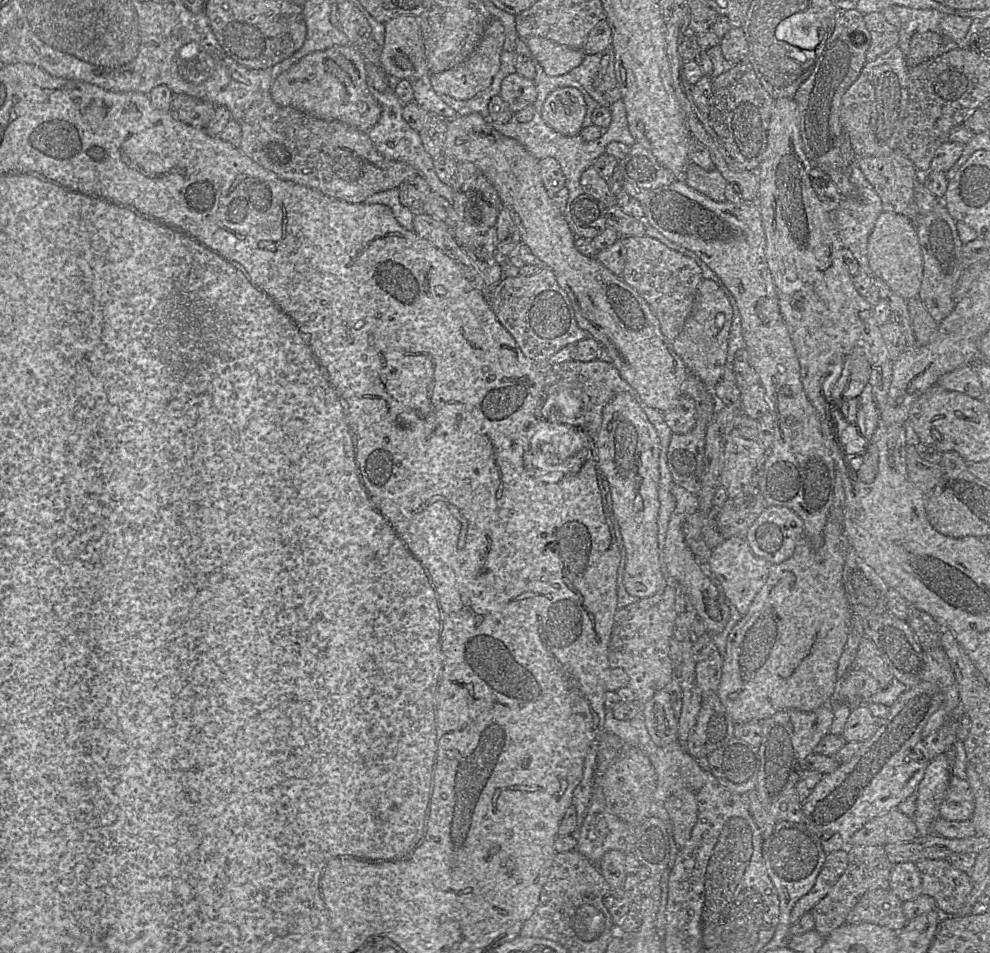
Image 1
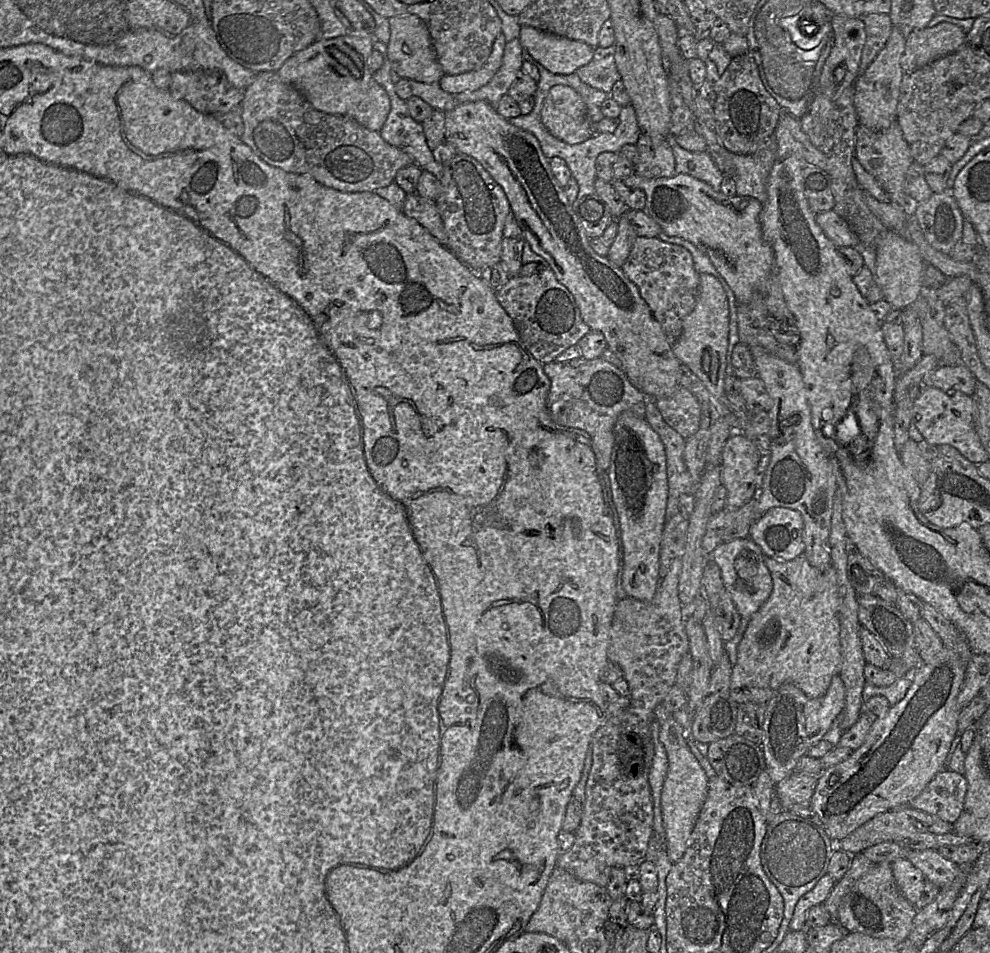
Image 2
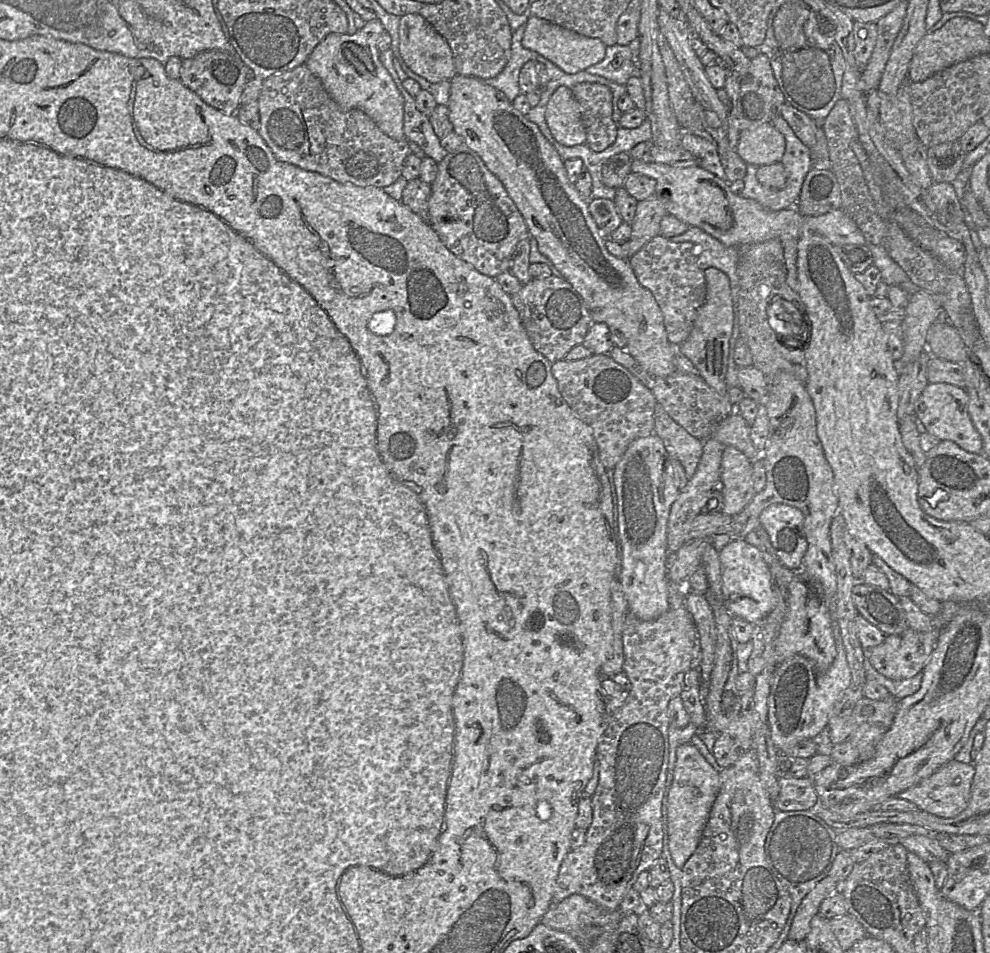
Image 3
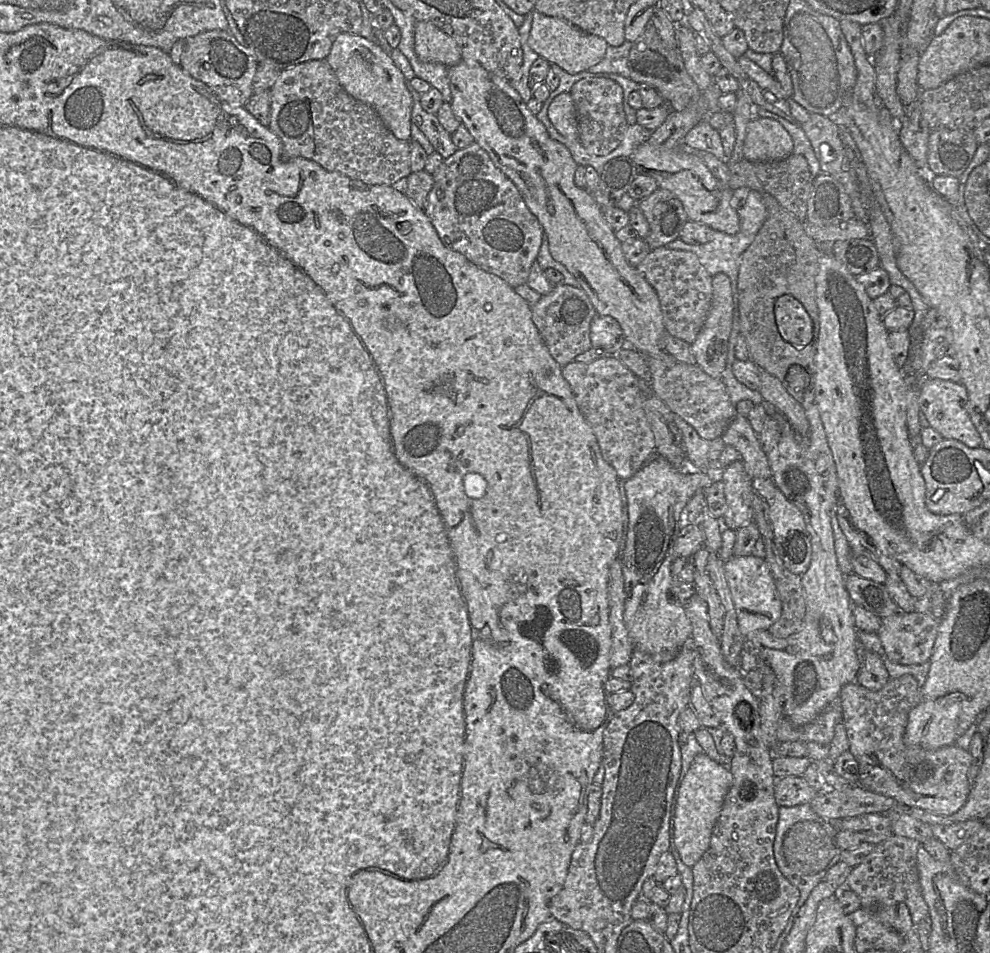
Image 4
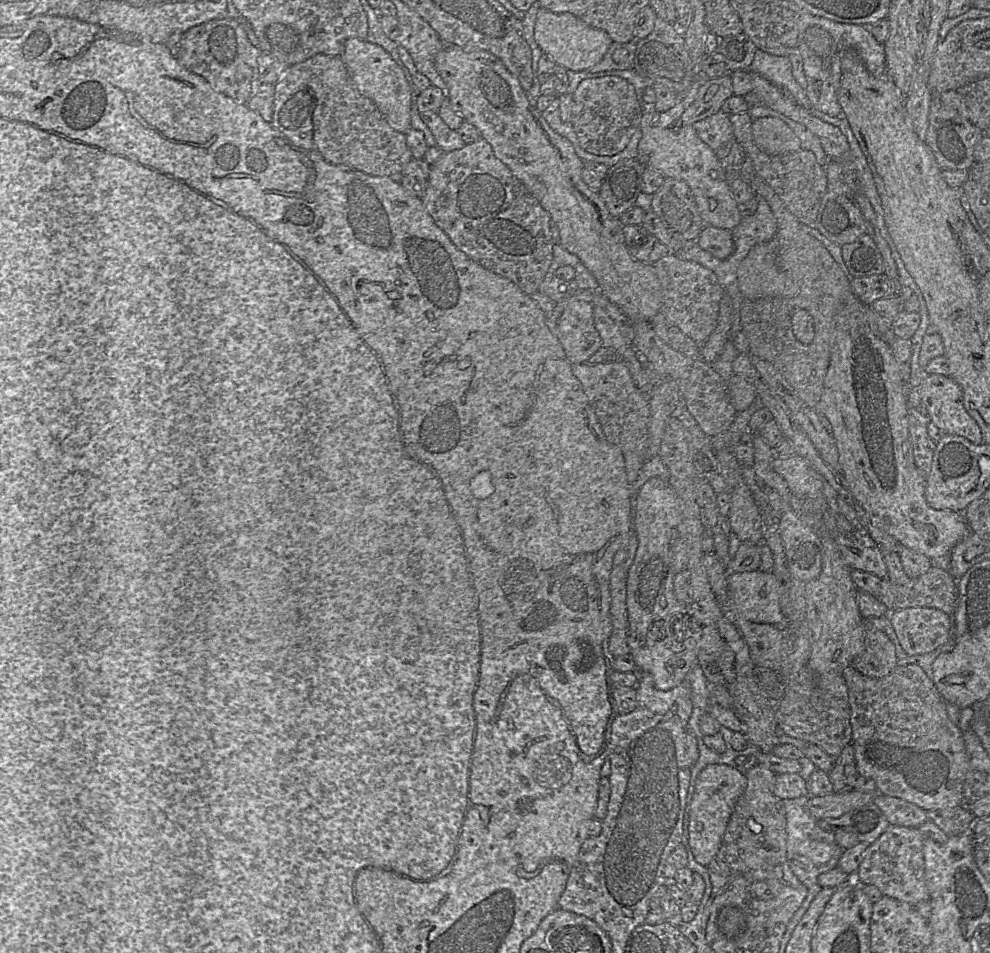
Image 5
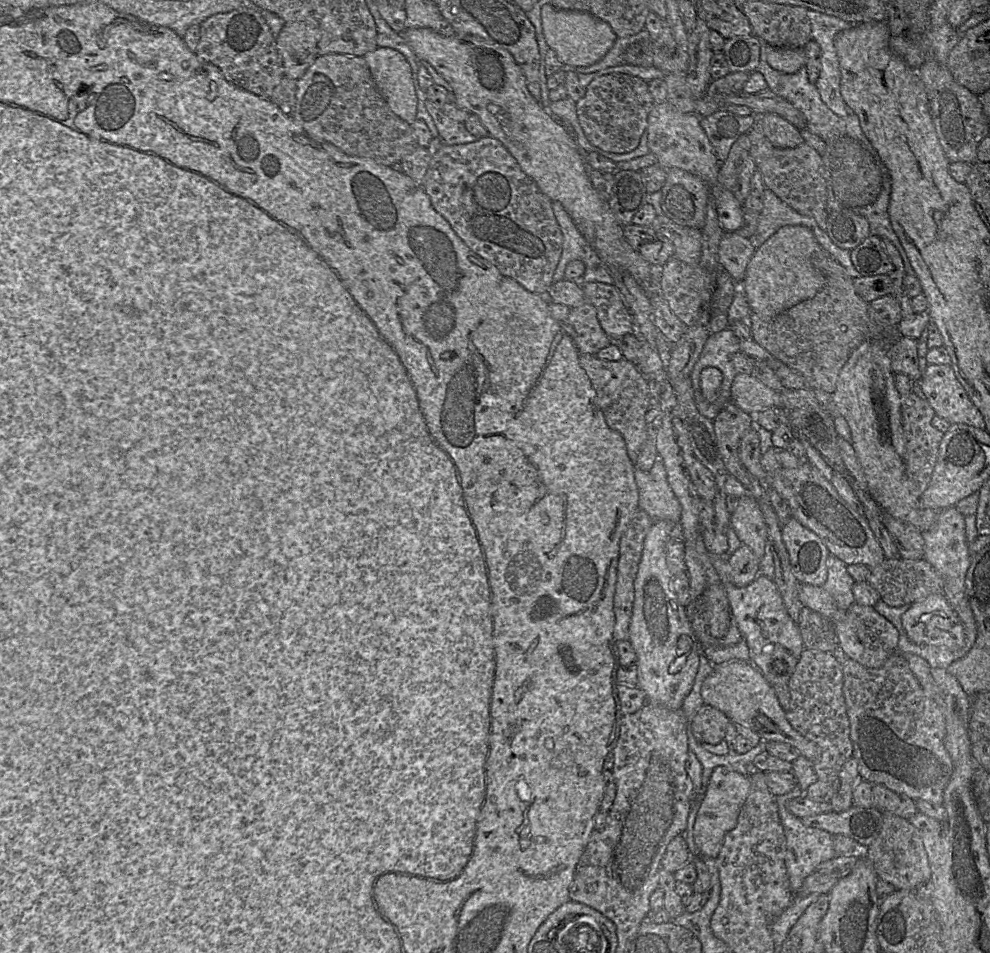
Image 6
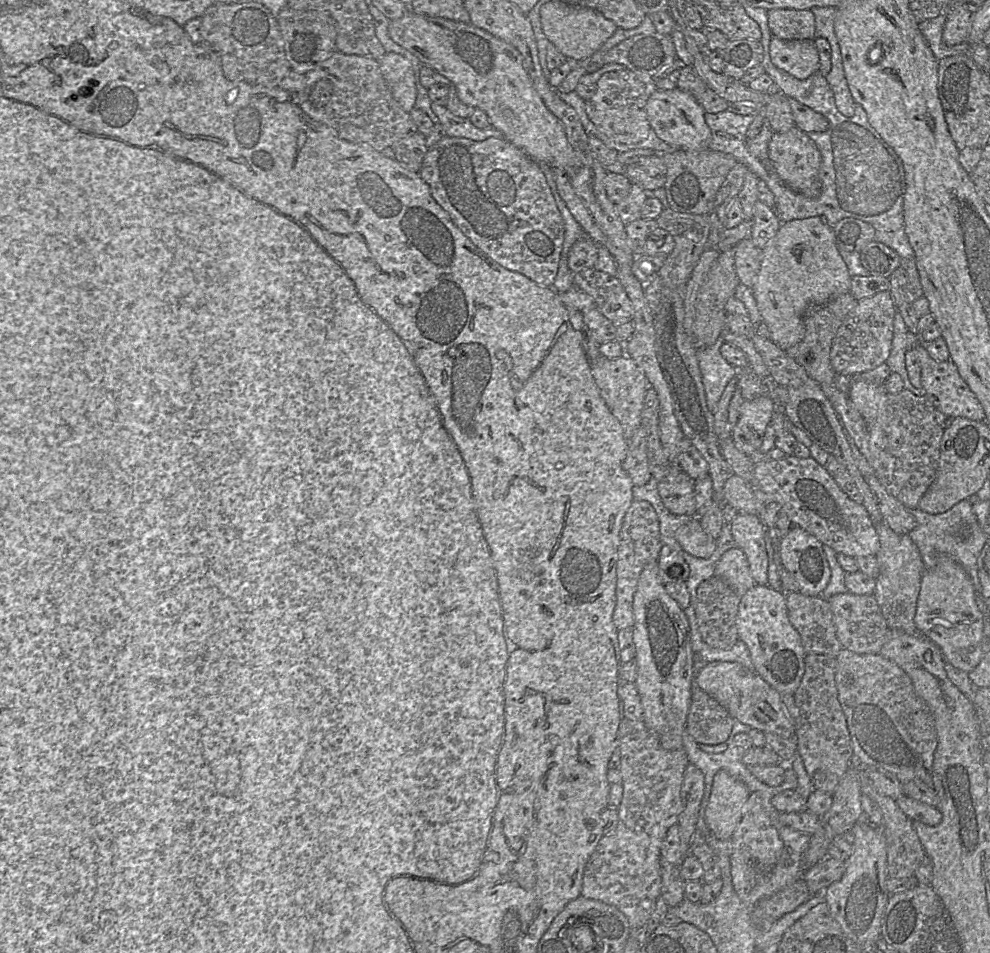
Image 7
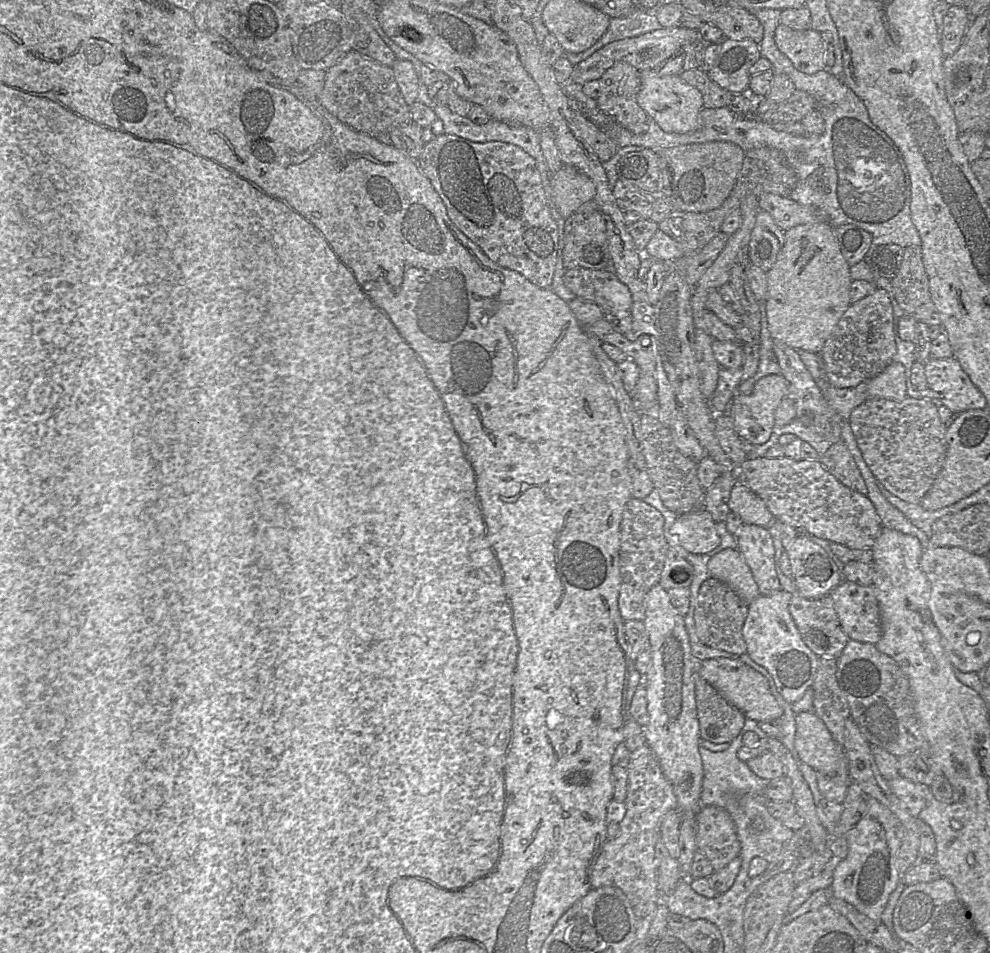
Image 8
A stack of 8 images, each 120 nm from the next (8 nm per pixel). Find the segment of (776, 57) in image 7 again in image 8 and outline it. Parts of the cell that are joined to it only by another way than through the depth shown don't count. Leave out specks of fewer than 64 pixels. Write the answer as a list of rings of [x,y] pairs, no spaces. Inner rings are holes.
[[[779,24],[775,30],[775,43],[800,72],[814,74],[819,70],[827,69],[825,44],[820,32],[812,28],[794,30]]]

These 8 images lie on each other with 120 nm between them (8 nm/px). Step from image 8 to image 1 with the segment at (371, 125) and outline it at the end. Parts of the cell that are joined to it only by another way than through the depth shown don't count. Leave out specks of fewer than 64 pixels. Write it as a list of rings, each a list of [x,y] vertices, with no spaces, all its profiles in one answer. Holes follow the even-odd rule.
[[[271,94],[260,97],[247,109],[240,126],[239,150],[243,154],[285,181],[311,188],[338,200],[362,203],[376,192],[398,188],[405,180],[420,175],[411,165],[382,156],[366,132],[340,121],[322,120],[294,108],[280,106],[274,102]]]

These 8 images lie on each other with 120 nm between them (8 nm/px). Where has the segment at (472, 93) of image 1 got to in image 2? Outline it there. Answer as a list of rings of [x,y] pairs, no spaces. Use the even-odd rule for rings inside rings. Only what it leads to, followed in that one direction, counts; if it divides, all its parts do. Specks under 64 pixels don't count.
[[[500,33],[493,43],[486,63],[480,69],[457,75],[445,74],[438,82],[440,88],[449,94],[460,94],[485,86],[500,68],[506,44],[503,33]]]

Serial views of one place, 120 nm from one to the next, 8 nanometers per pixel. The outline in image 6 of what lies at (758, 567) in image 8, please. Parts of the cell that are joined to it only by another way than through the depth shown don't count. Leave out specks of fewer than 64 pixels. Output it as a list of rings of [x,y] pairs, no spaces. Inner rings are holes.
[[[745,495],[738,499],[737,508],[731,515],[730,527],[741,543],[749,547],[761,560],[768,533],[759,505],[753,497]]]

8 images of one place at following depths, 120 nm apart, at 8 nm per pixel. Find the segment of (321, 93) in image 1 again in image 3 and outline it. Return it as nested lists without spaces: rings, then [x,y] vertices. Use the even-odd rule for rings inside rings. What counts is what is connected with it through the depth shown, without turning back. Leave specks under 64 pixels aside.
[[[376,18],[352,35],[330,33],[315,47],[304,64],[321,80],[326,92],[342,110],[359,109],[388,137],[404,140],[403,97],[380,61],[377,47],[384,31],[382,23]]]

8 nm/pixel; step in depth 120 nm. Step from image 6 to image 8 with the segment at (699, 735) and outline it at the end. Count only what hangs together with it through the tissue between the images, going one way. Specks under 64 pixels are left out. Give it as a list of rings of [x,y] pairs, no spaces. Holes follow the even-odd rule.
[[[698,672],[693,673],[693,682],[695,686],[695,702],[701,739],[714,744],[730,744],[743,728],[746,721],[745,715],[729,703],[713,686],[701,678]]]

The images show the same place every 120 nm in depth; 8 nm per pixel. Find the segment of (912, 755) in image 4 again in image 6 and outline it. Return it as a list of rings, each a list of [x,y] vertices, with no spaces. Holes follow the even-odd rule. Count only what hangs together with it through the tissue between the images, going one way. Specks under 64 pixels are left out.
[[[895,653],[880,668],[867,668],[844,657],[841,657],[841,665],[853,757],[858,762],[860,778],[870,784],[882,784],[914,801],[921,799],[943,804],[943,792],[953,772],[952,760],[944,745],[946,721],[940,707],[921,687],[908,662],[900,653]]]

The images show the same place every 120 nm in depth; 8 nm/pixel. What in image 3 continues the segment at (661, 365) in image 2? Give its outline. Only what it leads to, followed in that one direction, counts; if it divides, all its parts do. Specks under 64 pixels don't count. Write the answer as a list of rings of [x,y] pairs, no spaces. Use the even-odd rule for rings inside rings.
[[[456,74],[450,80],[450,98],[448,102],[448,109],[449,120],[453,125],[453,132],[464,139],[464,144],[469,149],[477,153],[485,163],[486,167],[502,182],[508,195],[513,200],[519,212],[523,216],[530,238],[534,238],[537,241],[539,252],[552,262],[552,264],[561,273],[561,276],[566,281],[568,281],[582,297],[587,309],[589,310],[592,322],[605,323],[609,328],[610,339],[614,346],[629,353],[643,367],[643,369],[654,378],[664,378],[676,371],[674,364],[674,346],[667,338],[663,315],[653,294],[648,289],[640,285],[629,265],[628,259],[616,258],[608,252],[606,248],[607,238],[602,236],[599,232],[599,229],[588,210],[588,202],[580,197],[574,185],[568,181],[564,161],[554,146],[541,133],[539,127],[535,123],[528,120],[525,115],[515,109],[512,102],[508,100],[507,96],[502,91],[490,86],[485,82],[484,79],[476,77],[461,76]]]

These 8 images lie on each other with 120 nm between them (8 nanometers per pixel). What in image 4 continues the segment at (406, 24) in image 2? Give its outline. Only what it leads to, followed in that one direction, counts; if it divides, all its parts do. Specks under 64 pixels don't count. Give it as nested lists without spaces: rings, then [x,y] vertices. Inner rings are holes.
[[[429,22],[415,23],[414,51],[421,62],[440,63],[447,68],[461,61],[461,50],[455,40]]]

